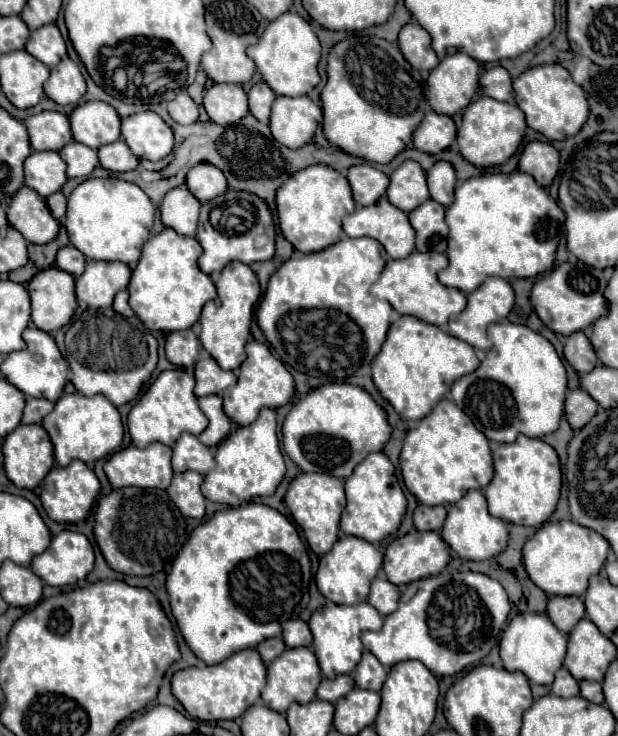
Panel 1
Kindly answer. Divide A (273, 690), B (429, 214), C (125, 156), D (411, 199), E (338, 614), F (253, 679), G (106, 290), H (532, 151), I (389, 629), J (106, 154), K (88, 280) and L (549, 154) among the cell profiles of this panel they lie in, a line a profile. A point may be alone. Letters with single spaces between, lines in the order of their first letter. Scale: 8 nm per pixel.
A
B
C J
D
E
F
G K
H L
I

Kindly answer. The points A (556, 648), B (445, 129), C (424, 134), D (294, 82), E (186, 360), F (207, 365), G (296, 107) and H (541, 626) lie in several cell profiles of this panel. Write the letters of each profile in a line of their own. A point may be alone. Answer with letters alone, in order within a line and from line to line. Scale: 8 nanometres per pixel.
A H
B C
D
E
F
G

